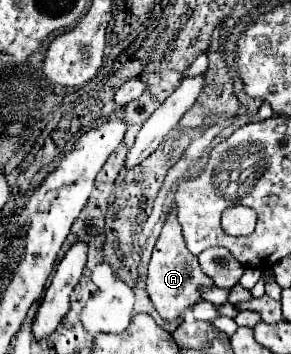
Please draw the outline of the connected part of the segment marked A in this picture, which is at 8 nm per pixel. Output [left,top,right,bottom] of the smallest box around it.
[146,206,212,320]

